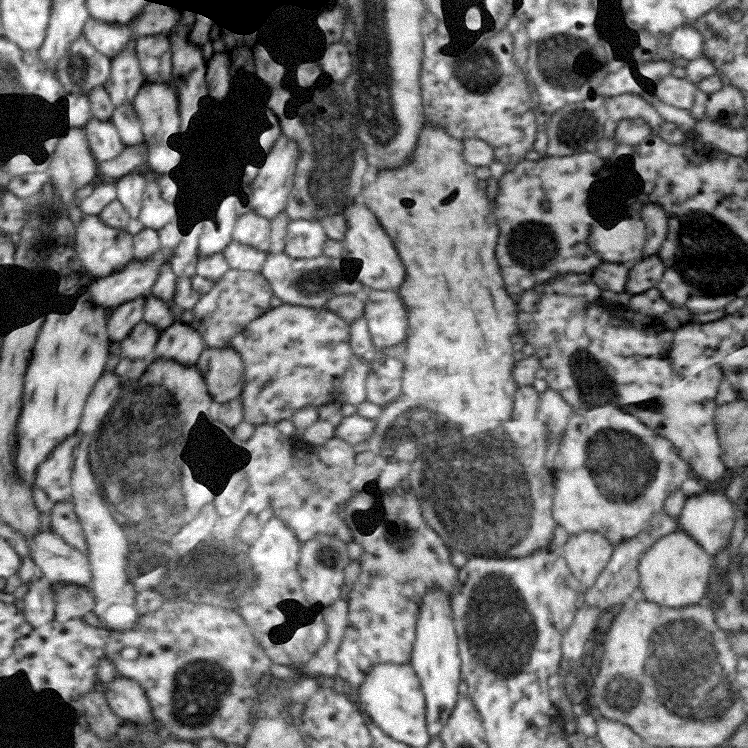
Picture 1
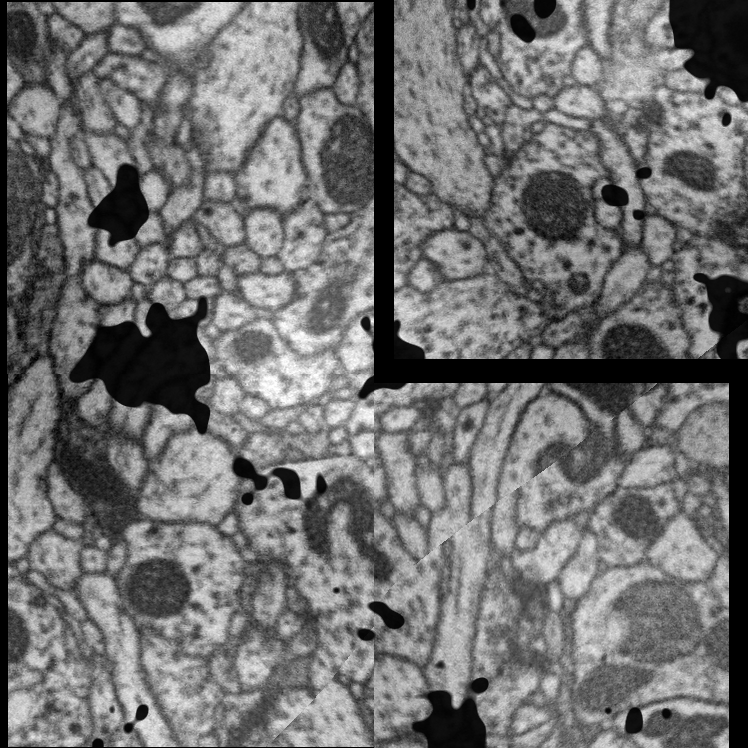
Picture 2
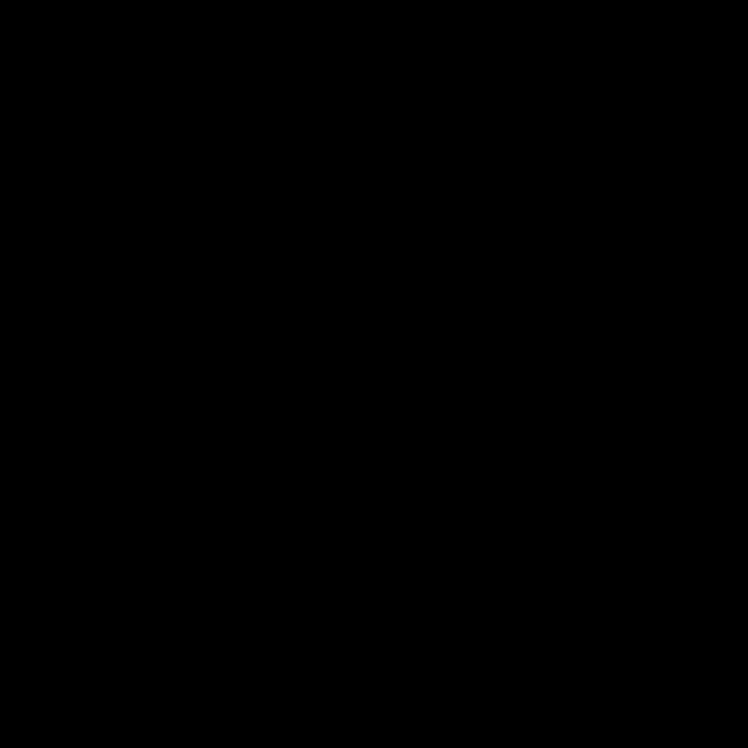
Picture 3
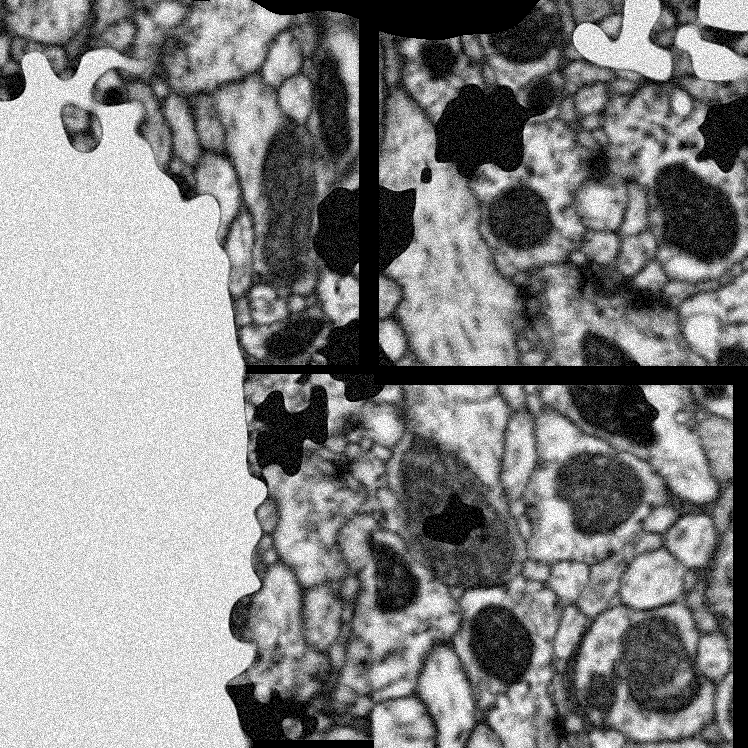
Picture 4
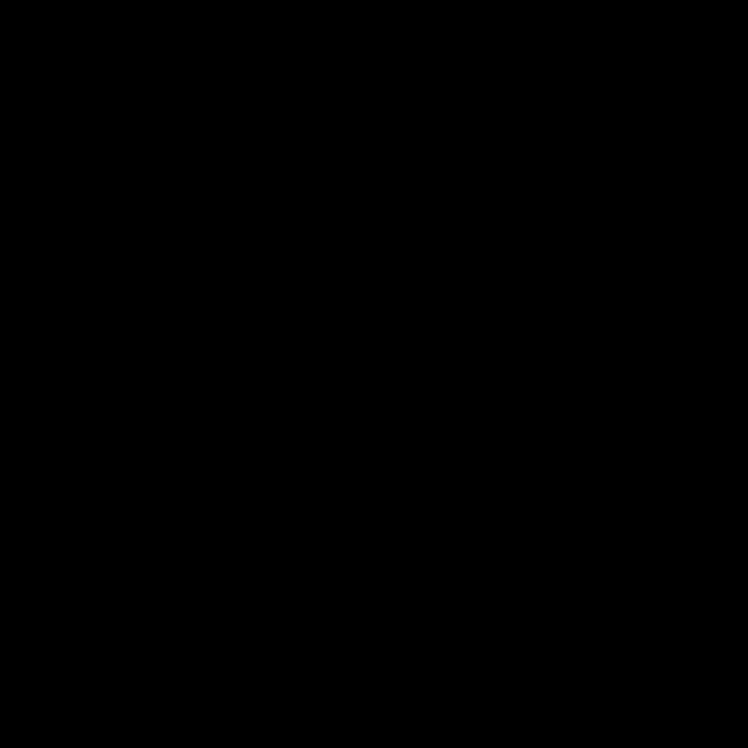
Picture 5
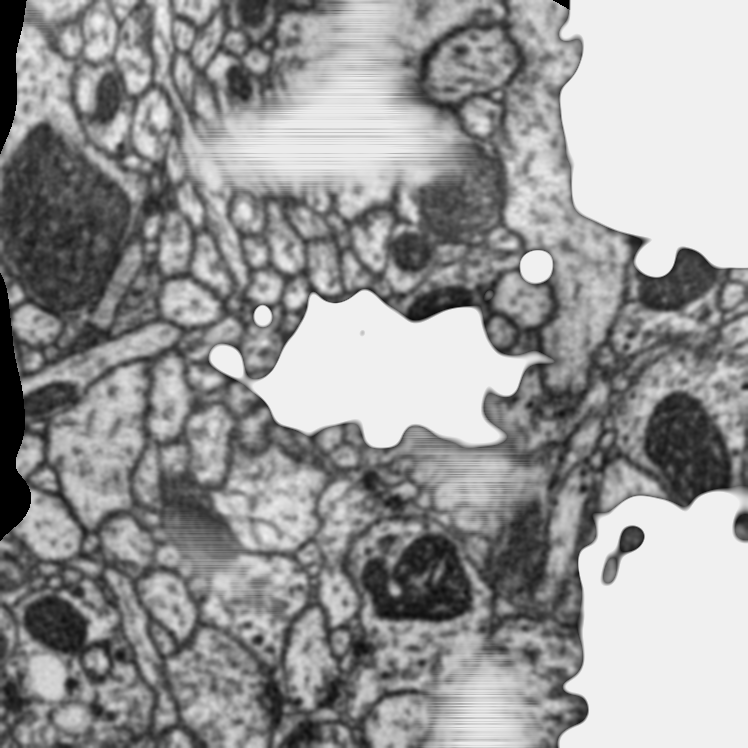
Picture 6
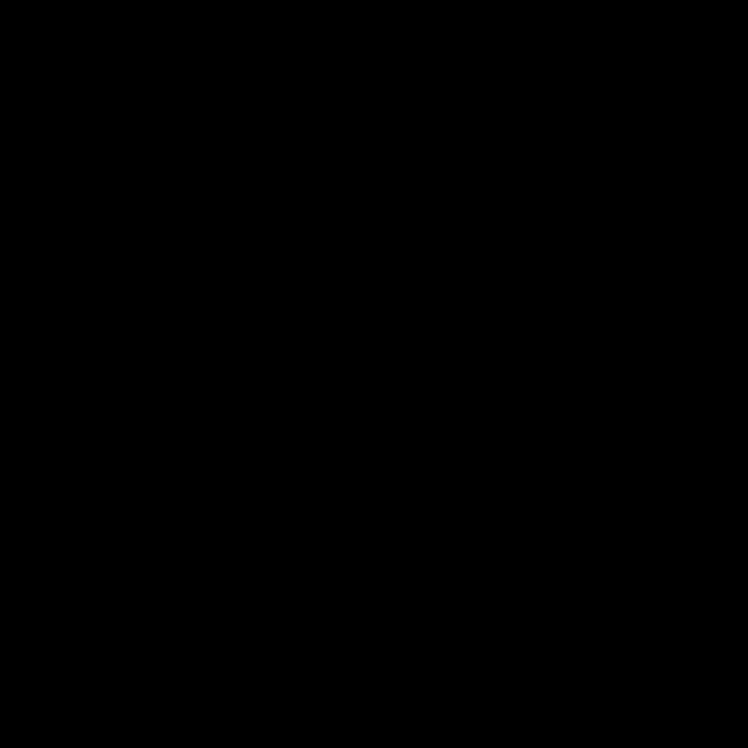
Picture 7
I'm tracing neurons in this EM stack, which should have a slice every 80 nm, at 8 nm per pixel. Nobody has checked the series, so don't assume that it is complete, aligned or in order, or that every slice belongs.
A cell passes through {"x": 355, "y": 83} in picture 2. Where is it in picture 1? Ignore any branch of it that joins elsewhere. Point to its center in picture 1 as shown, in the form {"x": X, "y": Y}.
{"x": 335, "y": 61}

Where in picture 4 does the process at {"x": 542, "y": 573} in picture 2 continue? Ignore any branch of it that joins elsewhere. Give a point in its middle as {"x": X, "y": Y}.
{"x": 569, "y": 580}

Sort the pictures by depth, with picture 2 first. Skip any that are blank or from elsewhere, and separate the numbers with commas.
2, 6, 4, 1

